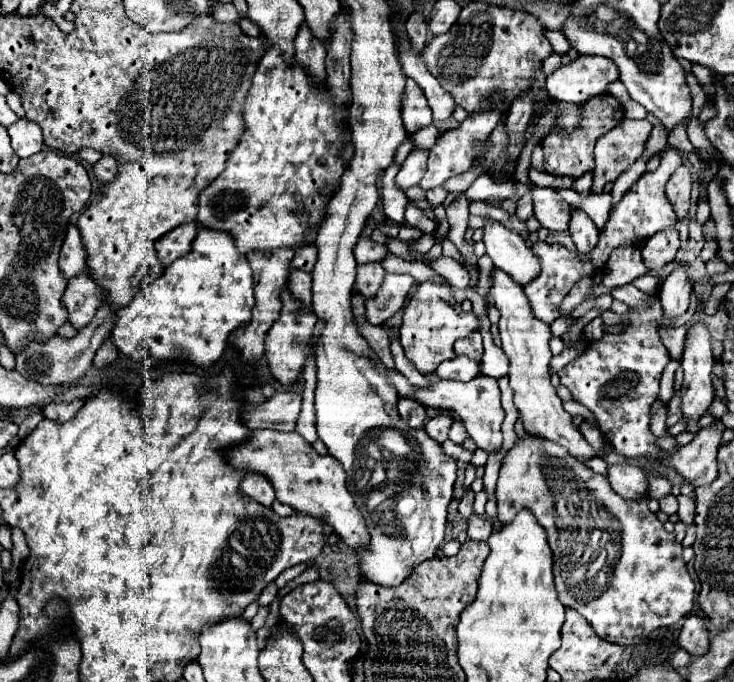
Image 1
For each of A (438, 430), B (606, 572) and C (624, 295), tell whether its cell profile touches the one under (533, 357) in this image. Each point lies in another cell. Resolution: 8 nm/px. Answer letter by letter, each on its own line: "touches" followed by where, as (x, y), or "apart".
A: apart
B: touches (560, 445)
C: apart

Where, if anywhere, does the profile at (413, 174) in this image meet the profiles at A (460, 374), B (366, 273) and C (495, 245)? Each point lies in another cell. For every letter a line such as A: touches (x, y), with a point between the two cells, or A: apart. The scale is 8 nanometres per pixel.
A: apart
B: apart
C: apart

